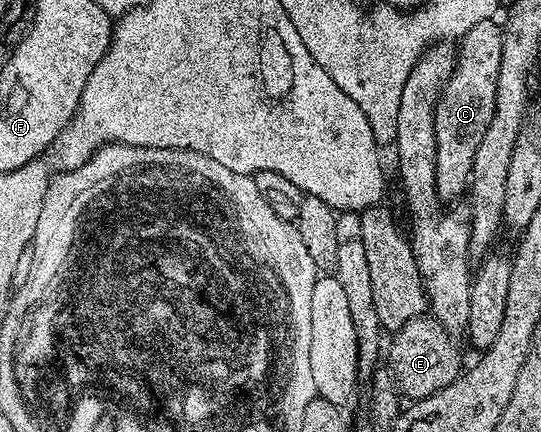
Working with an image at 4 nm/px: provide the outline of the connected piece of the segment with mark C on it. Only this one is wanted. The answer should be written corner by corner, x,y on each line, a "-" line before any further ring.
487,19
478,21
478,25
459,40
456,68
440,92
436,106
436,192
441,200
463,196
470,186
474,153
478,153
478,145
496,108
503,36
501,24
496,19

